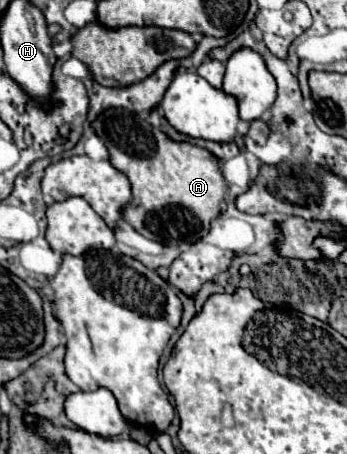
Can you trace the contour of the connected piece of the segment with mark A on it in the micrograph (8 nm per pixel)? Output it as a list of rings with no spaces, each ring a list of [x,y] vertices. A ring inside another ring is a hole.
[[[109,108],[91,122],[95,134],[109,150],[109,162],[121,170],[133,188],[133,198],[123,206],[121,216],[141,236],[179,246],[207,236],[209,222],[219,214],[219,202],[227,192],[227,182],[217,166],[217,158],[191,142],[175,142],[159,128],[141,120],[125,108]]]

